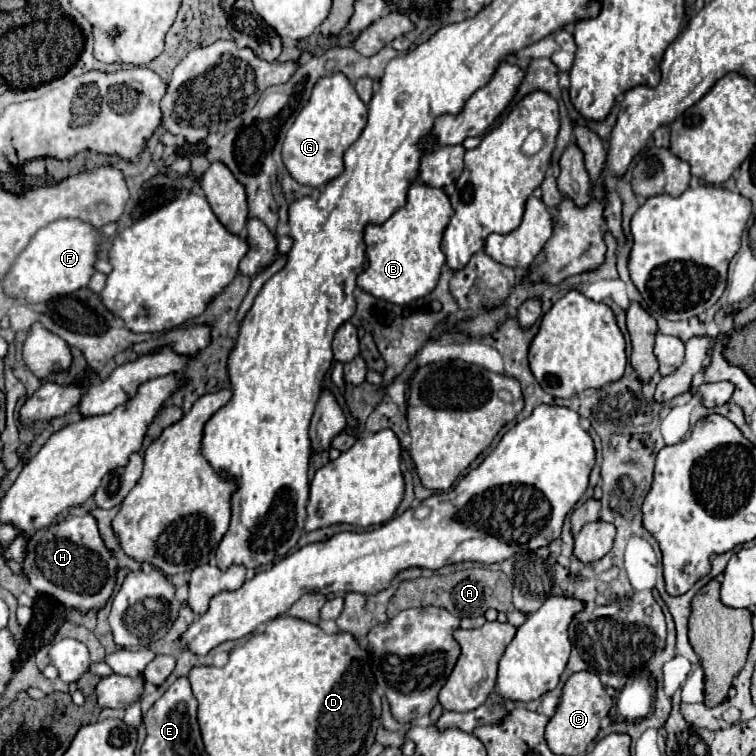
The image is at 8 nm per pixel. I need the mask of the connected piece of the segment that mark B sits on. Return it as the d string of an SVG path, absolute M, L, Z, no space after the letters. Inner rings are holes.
M415 180L411 184L407 204L399 212L395 212L381 226L367 226L365 244L369 266L359 274L357 286L367 294L391 304L409 304L427 296L437 286L441 268L445 264L441 238L451 214L453 208L443 190Z

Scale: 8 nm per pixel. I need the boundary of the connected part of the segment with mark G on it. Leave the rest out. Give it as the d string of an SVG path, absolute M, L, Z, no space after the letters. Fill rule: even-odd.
M335 72L331 76L323 76L317 80L309 102L303 106L303 110L299 112L297 120L293 122L293 126L289 128L285 142L283 142L283 164L287 166L289 174L305 186L323 186L325 182L337 178L343 172L343 154L345 150L359 138L359 134L363 132L367 124L367 106L361 102L361 98L357 96L353 84L347 80L347 76L343 76L341 72Z

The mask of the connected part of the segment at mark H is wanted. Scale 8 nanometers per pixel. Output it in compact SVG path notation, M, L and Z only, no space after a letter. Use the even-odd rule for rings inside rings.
M91 514L69 516L59 524L37 530L27 544L23 572L29 584L39 592L51 596L67 610L99 612L113 594L117 580L117 558L105 546L97 520Z

